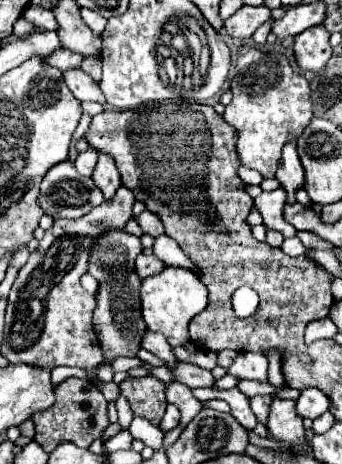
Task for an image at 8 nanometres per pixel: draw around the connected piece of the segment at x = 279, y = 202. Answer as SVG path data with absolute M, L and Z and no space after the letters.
M280 186L268 194L254 198L254 207L262 214L266 228L280 232L284 238L292 238L296 234L296 228L290 226L283 216L286 198L286 191Z

